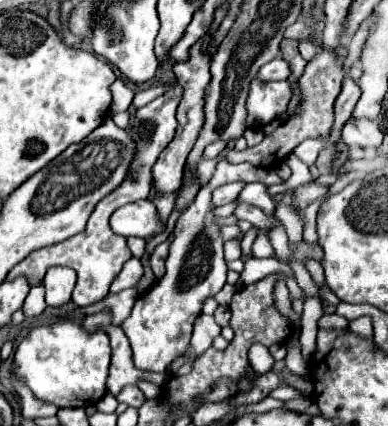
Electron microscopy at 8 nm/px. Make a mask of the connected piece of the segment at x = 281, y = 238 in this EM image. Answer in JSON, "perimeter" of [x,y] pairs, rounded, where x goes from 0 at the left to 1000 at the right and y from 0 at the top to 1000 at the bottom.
{"perimeter":[[[727,528],[701,533],[701,538],[691,542],[691,561],[696,561],[706,589],[716,594],[716,603],[722,603],[727,613],[742,613],[742,608],[747,608],[747,580],[742,580],[742,552],[737,552],[732,533],[727,533]]]}

